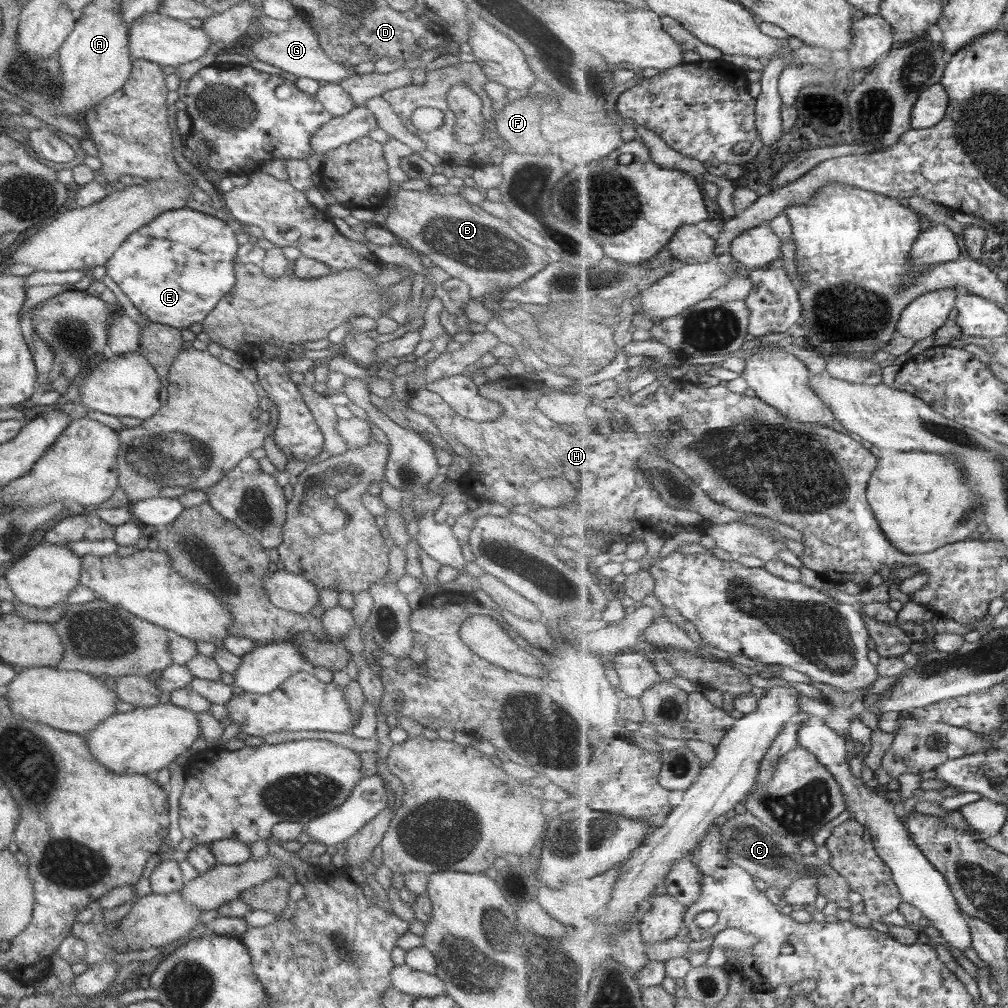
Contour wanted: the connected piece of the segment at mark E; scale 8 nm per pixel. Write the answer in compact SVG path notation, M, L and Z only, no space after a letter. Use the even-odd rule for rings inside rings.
M187 207L168 210L125 237L103 265L105 275L117 285L147 323L158 323L181 331L191 324L201 323L235 284L233 259L238 246L235 236L226 222L211 215Z

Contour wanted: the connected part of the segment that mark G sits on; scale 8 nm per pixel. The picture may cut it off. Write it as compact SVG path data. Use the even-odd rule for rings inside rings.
M299 13L287 20L288 29L279 34L272 34L268 37L260 37L256 34L255 42L248 48L251 51L250 61L259 61L292 74L296 78L310 78L322 83L338 84L344 78L355 77L357 74L353 67L331 65L324 55L316 34L313 29L304 21Z

